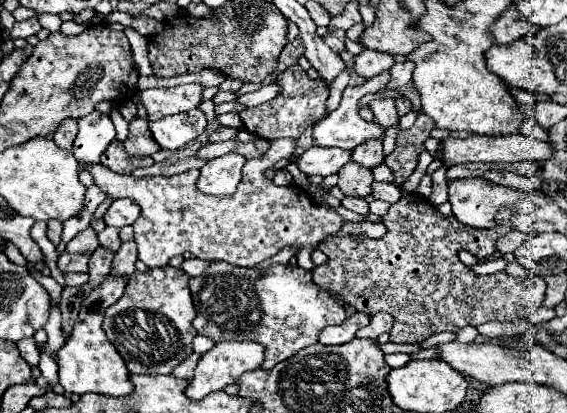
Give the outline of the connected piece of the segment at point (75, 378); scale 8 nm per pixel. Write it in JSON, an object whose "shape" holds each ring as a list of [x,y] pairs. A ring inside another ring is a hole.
{"shape":[[[106,277],[104,283],[100,287],[96,287],[96,291],[92,291],[86,301],[80,307],[80,315],[72,327],[70,337],[66,339],[64,347],[56,353],[56,363],[58,363],[58,383],[66,389],[66,393],[76,393],[76,395],[84,395],[84,393],[100,393],[100,395],[108,395],[108,397],[122,397],[122,395],[130,395],[132,391],[132,383],[128,379],[128,371],[126,371],[126,363],[122,361],[122,357],[118,355],[118,351],[114,351],[114,345],[106,339],[106,333],[102,329],[102,319],[104,319],[104,311],[106,307],[110,307],[116,299],[120,299],[120,295],[124,293],[126,287],[126,277],[118,279],[118,277]]]}

